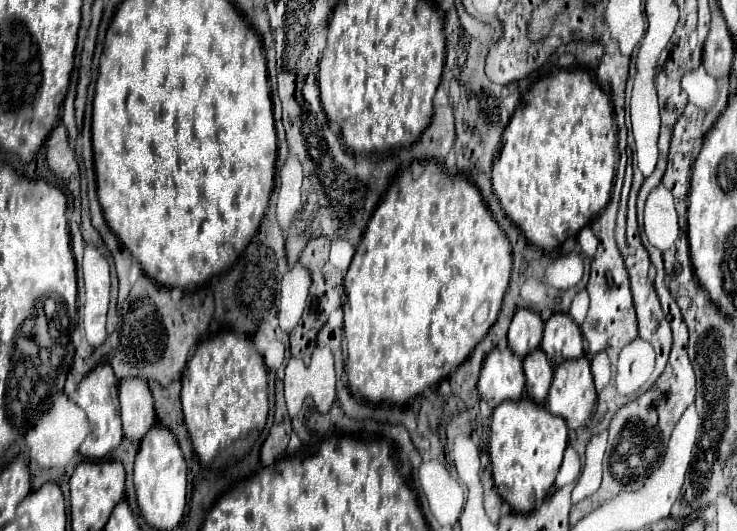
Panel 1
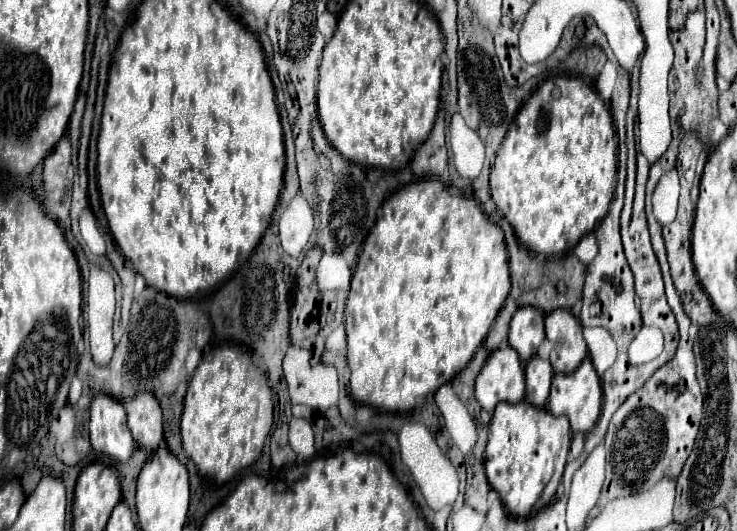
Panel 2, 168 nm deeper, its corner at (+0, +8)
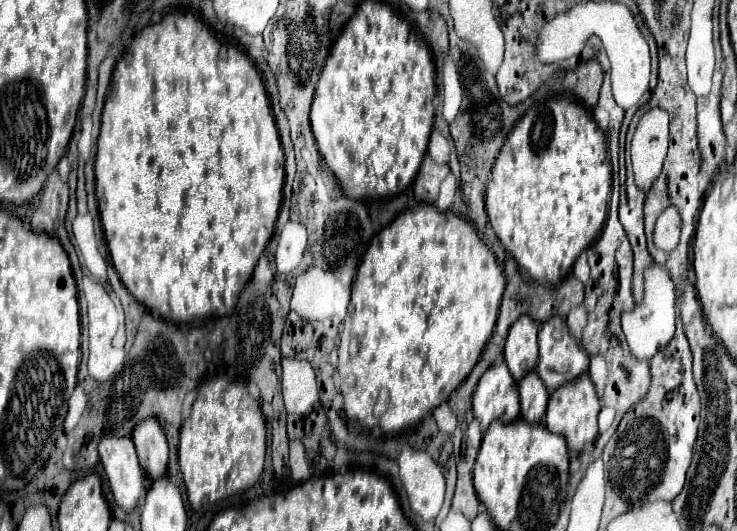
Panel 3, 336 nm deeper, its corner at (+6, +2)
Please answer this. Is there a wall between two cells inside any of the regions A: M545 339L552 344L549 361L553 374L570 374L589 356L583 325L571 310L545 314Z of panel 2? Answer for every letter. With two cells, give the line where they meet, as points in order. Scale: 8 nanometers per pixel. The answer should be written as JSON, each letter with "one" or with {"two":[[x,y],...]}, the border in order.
{"A":"one"}

